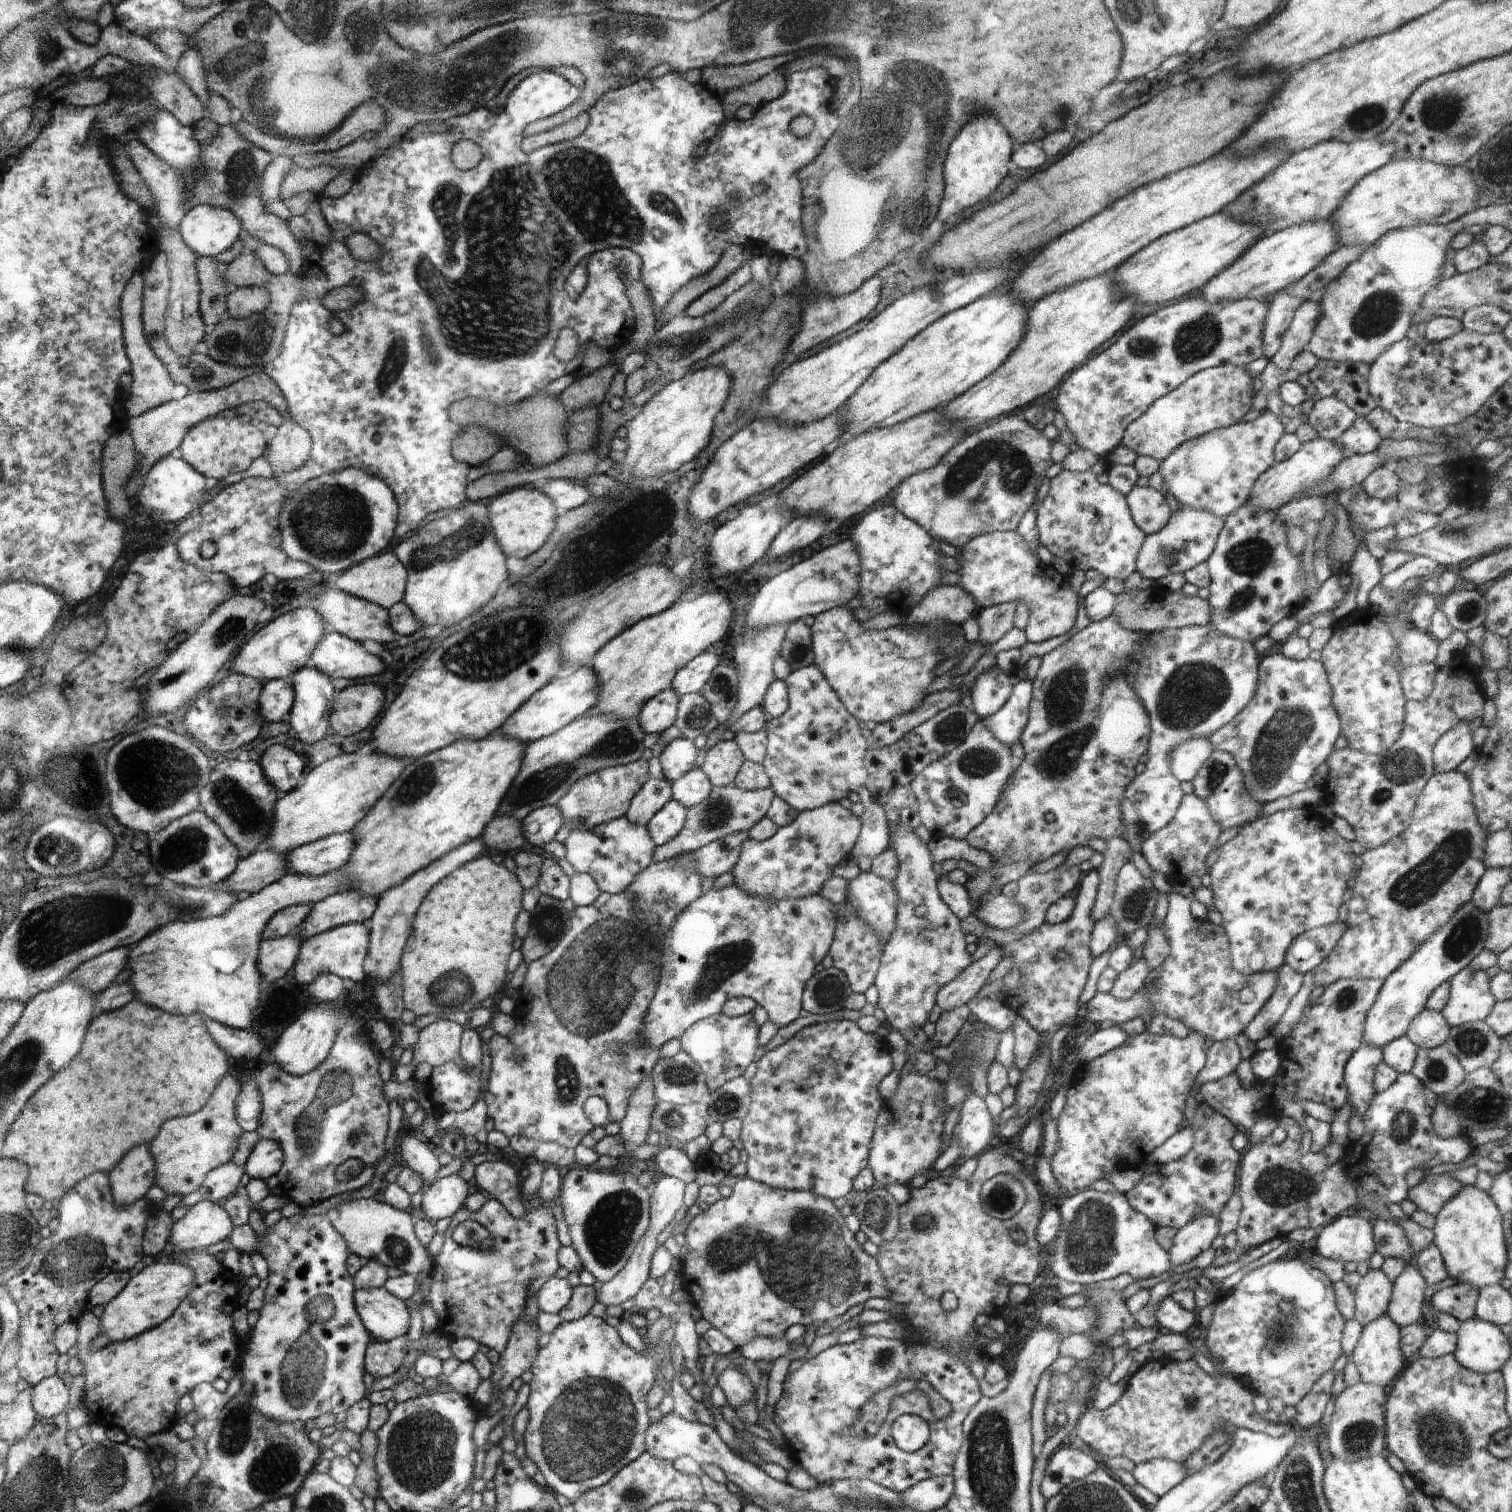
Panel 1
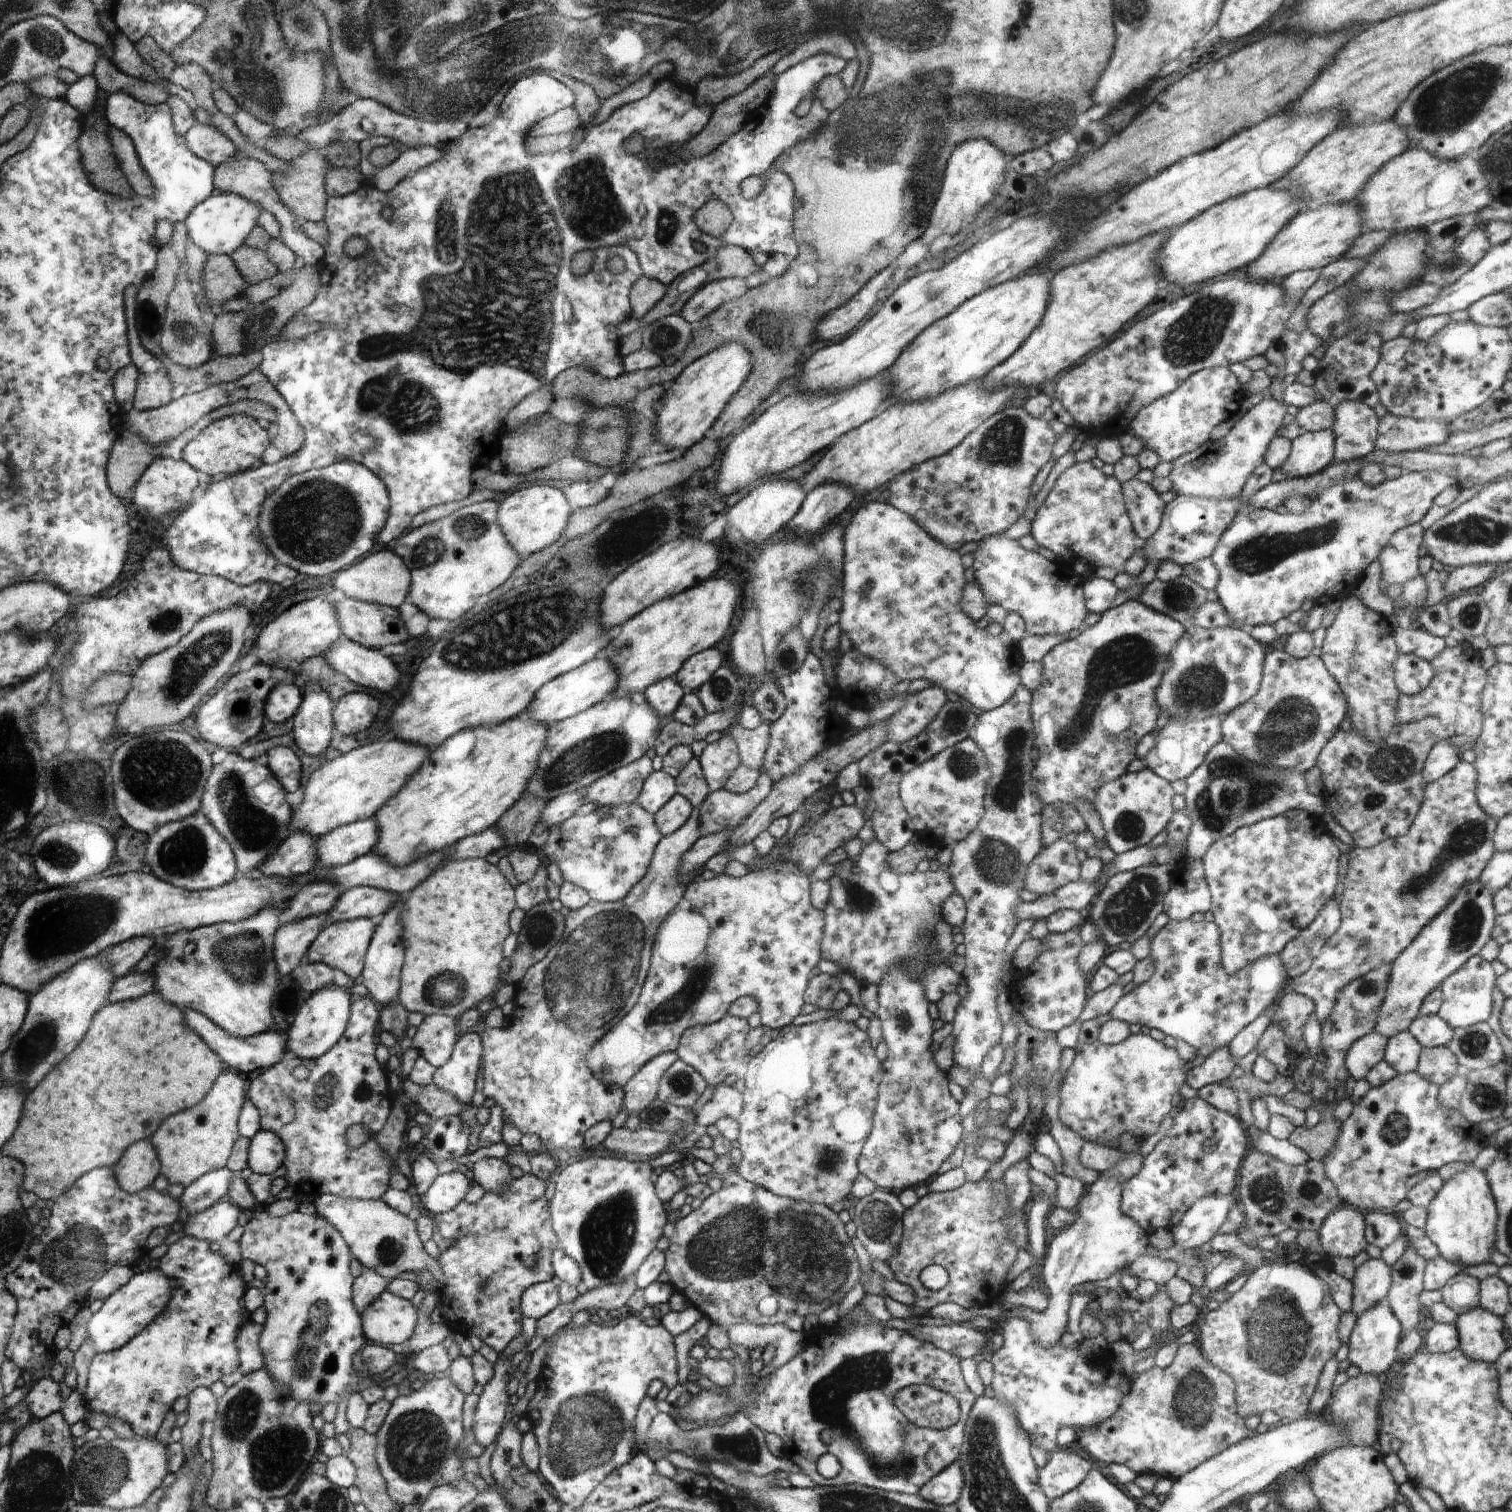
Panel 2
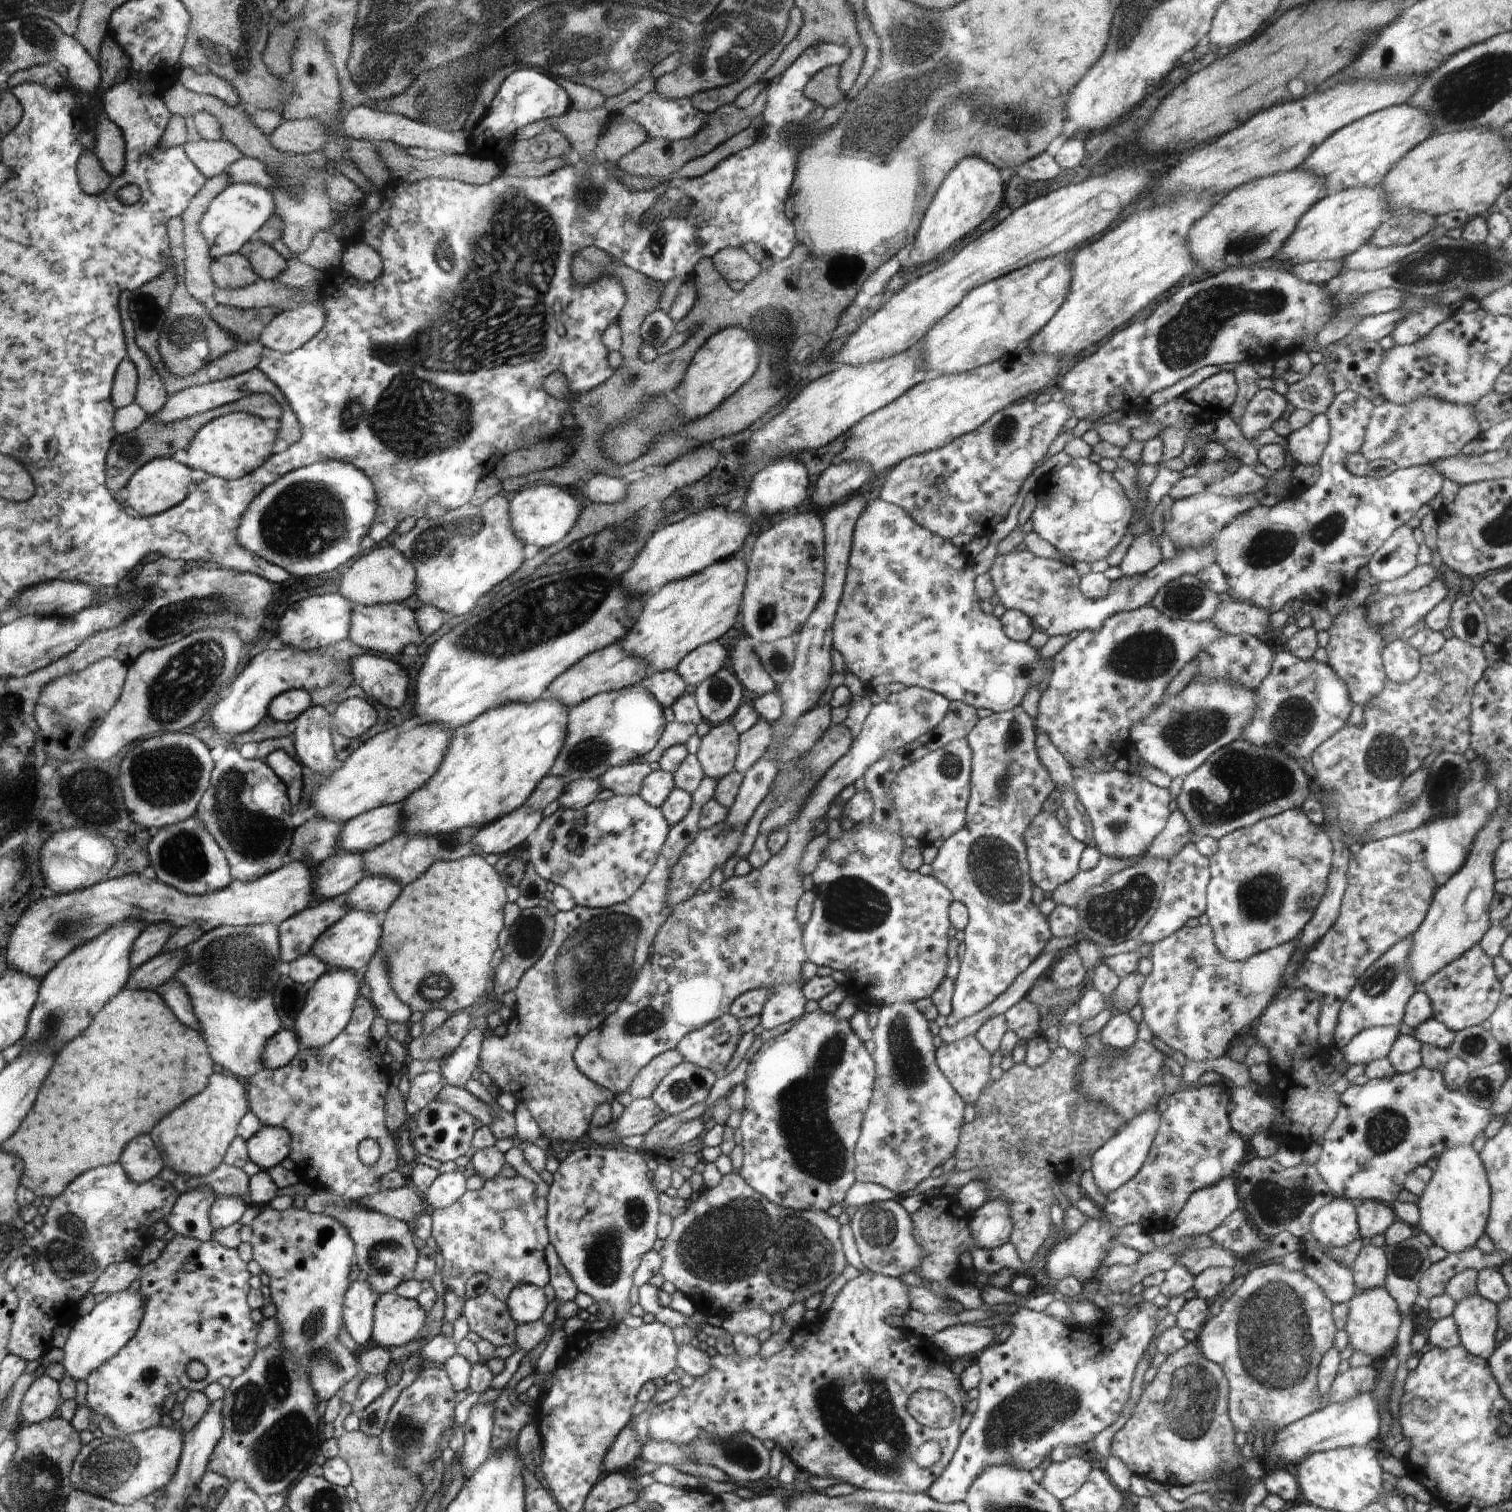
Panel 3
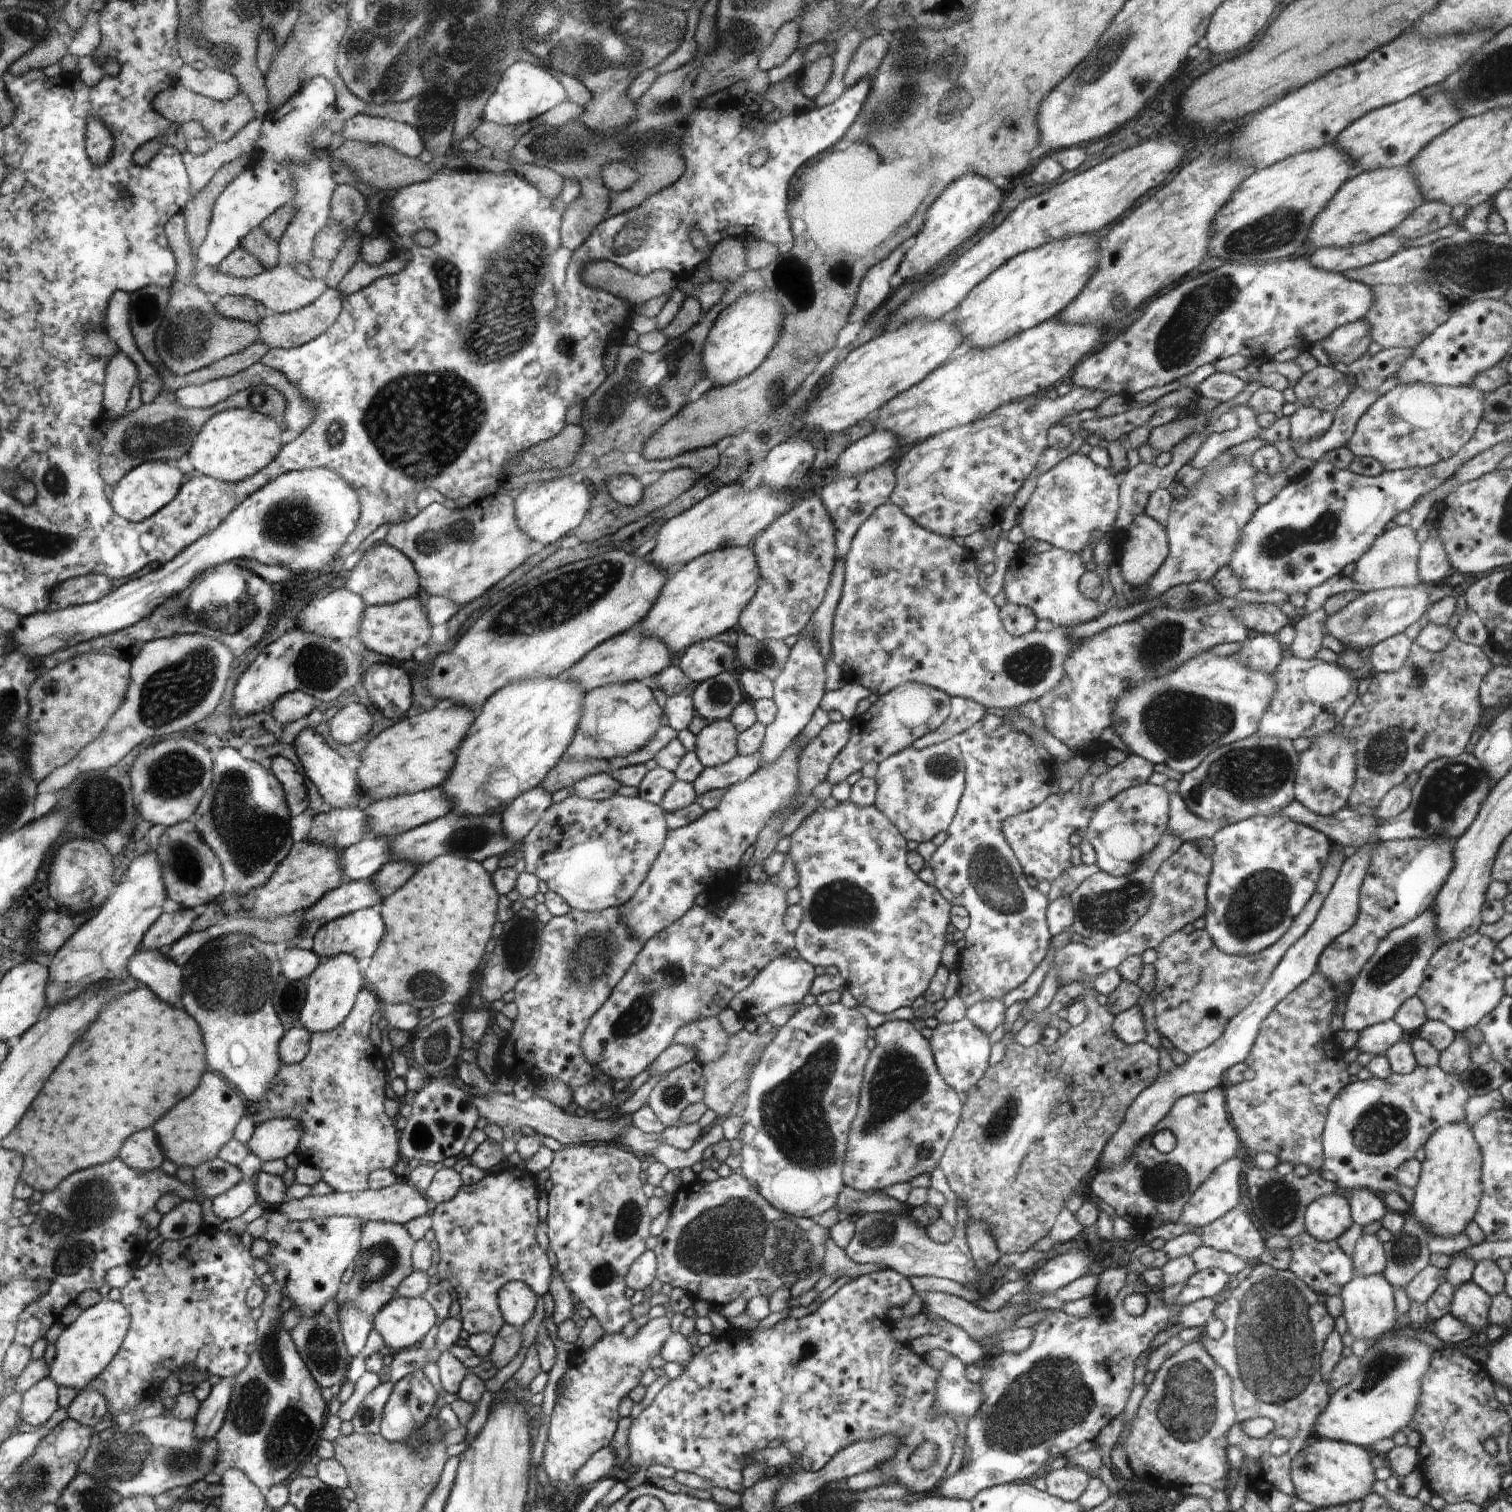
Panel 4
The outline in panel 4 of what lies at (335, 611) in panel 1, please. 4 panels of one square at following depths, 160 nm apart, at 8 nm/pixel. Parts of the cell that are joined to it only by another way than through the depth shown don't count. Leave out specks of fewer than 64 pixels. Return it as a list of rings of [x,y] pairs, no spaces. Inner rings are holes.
[[[418,596],[389,605],[370,605],[365,608],[357,634],[368,650],[396,660],[410,660],[412,652],[430,640],[430,622]]]

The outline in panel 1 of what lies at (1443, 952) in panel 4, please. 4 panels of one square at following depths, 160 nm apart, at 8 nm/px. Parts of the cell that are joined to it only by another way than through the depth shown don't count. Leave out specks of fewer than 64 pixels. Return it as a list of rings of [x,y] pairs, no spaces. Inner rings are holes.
[[[1472,965],[1464,967],[1449,980],[1449,999],[1441,1013],[1451,1027],[1485,1020],[1496,1004],[1489,982],[1486,971]]]

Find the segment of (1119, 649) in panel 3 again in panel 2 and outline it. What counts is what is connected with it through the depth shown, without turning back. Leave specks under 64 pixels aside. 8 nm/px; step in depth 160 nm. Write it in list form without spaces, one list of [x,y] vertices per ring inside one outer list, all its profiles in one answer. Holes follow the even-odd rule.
[[[1131,598],[1129,601],[1117,607],[1108,609],[1102,613],[1102,617],[1093,626],[1082,631],[1076,638],[1068,639],[1063,643],[1057,644],[1044,658],[1041,660],[1043,666],[1043,676],[1041,683],[1037,686],[1034,694],[1031,695],[1031,721],[1033,724],[1033,750],[1037,750],[1037,758],[1033,760],[1033,769],[1031,772],[1031,788],[1034,794],[1037,794],[1039,801],[1043,807],[1048,804],[1070,804],[1089,802],[1095,804],[1099,787],[1106,783],[1116,781],[1122,775],[1128,772],[1127,766],[1137,758],[1136,745],[1138,741],[1152,732],[1157,727],[1156,720],[1160,714],[1159,708],[1155,703],[1156,687],[1163,678],[1164,671],[1169,665],[1169,654],[1173,646],[1181,639],[1186,629],[1174,619],[1153,611],[1151,608],[1144,606],[1141,602]]]

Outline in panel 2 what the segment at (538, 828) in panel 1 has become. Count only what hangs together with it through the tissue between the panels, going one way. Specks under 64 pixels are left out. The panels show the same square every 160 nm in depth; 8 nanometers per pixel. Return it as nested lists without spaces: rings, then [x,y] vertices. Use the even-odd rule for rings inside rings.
[[[582,791],[562,793],[560,796],[549,800],[542,809],[539,821],[542,822],[547,830],[551,826],[561,825],[584,804]]]

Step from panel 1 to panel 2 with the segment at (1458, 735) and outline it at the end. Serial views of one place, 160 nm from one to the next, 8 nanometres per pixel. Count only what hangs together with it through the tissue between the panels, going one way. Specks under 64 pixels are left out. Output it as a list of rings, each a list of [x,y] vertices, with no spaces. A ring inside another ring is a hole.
[[[1448,739],[1437,742],[1430,749],[1423,764],[1423,783],[1427,785],[1450,772],[1462,760],[1461,755],[1458,754],[1459,748],[1452,745]]]

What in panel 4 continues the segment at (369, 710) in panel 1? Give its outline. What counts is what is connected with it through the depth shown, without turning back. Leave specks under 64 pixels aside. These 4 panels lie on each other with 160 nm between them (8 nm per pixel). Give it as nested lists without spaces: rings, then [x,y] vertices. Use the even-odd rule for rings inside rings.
[[[360,701],[348,703],[340,708],[328,723],[331,737],[337,743],[345,745],[366,736],[370,732],[372,724],[375,724],[374,720],[372,720],[372,714]]]

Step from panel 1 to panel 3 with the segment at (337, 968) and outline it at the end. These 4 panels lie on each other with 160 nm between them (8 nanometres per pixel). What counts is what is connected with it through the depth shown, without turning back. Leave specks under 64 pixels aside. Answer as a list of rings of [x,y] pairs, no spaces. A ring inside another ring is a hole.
[[[350,910],[318,936],[311,952],[329,968],[348,969],[358,974],[358,978],[362,978],[366,964],[369,964],[381,944],[383,929],[384,927],[378,923],[375,914]]]

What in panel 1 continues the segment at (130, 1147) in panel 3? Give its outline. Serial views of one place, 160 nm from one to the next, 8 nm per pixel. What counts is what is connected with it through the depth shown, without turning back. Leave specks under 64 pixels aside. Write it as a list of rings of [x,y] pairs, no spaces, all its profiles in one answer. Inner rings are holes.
[[[148,1145],[134,1146],[108,1175],[114,1202],[130,1206],[144,1198],[148,1188],[154,1184],[156,1160]]]

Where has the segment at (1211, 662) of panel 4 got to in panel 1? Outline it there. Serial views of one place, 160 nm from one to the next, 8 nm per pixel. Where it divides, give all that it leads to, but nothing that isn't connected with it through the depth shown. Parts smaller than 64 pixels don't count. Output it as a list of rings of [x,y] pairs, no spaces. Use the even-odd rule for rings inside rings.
[[[1190,739],[1176,745],[1171,752],[1171,771],[1182,782],[1192,780],[1206,759],[1212,754],[1213,748],[1206,739]]]

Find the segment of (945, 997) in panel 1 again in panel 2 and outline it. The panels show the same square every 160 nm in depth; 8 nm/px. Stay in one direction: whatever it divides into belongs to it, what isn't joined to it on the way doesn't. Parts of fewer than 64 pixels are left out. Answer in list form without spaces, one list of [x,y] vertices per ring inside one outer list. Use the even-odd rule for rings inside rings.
[[[878,840],[863,844],[862,853],[858,862],[849,858],[840,864],[836,875],[828,880],[831,886],[830,900],[824,906],[825,936],[823,937],[823,958],[832,960],[840,965],[846,972],[856,972],[857,980],[862,986],[872,983],[881,983],[882,977],[894,965],[902,961],[912,961],[923,968],[923,983],[925,993],[930,1002],[937,1003],[944,996],[956,993],[958,984],[964,976],[956,973],[948,964],[930,967],[923,959],[919,958],[919,946],[925,939],[925,934],[931,929],[933,922],[942,917],[941,904],[951,894],[956,893],[956,887],[946,868],[941,867],[936,871],[919,868],[913,873],[897,873],[887,863],[888,851]]]

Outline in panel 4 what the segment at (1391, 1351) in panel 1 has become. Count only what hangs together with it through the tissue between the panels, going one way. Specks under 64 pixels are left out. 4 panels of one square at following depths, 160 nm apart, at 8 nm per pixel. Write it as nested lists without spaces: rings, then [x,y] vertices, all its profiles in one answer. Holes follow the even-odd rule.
[[[1355,1274],[1341,1290],[1343,1300],[1343,1316],[1347,1322],[1347,1330],[1354,1338],[1375,1342],[1386,1334],[1394,1333],[1400,1326],[1394,1305],[1393,1286],[1383,1275],[1360,1276]]]

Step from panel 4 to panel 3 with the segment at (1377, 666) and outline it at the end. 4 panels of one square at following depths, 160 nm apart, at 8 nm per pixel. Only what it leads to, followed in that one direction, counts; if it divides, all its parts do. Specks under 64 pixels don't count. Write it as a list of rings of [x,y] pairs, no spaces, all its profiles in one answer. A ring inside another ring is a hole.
[[[1402,636],[1387,641],[1381,657],[1388,680],[1395,683],[1410,682],[1420,672],[1421,654]]]

